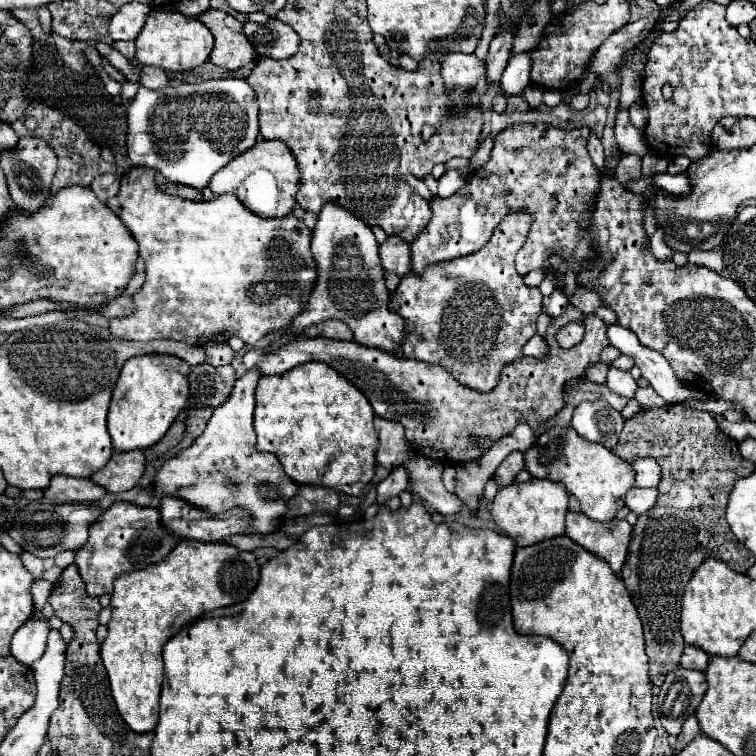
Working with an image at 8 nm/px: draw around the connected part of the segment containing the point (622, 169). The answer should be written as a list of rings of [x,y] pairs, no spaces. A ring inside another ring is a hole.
[[[624,155],[614,169],[614,177],[620,183],[626,183],[630,179],[640,179],[642,177],[642,159],[638,155]]]

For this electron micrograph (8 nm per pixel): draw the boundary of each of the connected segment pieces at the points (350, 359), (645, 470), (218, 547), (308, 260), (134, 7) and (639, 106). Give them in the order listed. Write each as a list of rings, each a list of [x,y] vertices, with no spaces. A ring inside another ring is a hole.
[[[568,305],[560,317],[550,321],[550,327],[544,335],[546,343],[550,345],[550,355],[544,359],[516,359],[510,363],[510,367],[506,367],[506,371],[502,371],[502,383],[498,383],[498,387],[488,393],[470,391],[470,387],[458,383],[446,369],[438,365],[392,355],[356,341],[296,337],[274,351],[250,349],[242,360],[246,369],[256,367],[262,375],[280,375],[308,361],[326,363],[366,395],[378,417],[402,423],[406,429],[406,439],[418,455],[442,461],[446,465],[460,465],[484,455],[484,451],[490,449],[500,437],[510,435],[520,421],[528,423],[536,431],[546,419],[562,411],[566,405],[564,383],[584,377],[586,367],[600,361],[602,349],[610,345],[606,329],[608,325],[600,317],[584,317],[574,305]],[[568,321],[584,321],[586,333],[582,343],[572,349],[562,349],[558,347],[554,335]]]
[[[636,459],[632,467],[636,473],[636,487],[656,487],[660,483],[660,467],[654,459]]]
[[[182,541],[160,563],[154,563],[142,571],[134,571],[132,575],[120,575],[114,581],[108,635],[100,647],[100,655],[112,685],[112,697],[116,701],[116,707],[132,731],[150,733],[158,723],[158,695],[164,677],[162,673],[164,643],[184,625],[198,619],[202,613],[242,603],[256,589],[258,581],[260,581],[260,565],[254,553],[238,551],[228,543],[200,543],[200,541]]]
[[[132,167],[126,171],[126,175],[120,181],[120,191],[116,197],[108,201],[108,207],[122,219],[122,223],[128,227],[128,231],[134,235],[134,239],[140,245],[140,257],[146,263],[146,283],[144,287],[134,295],[136,301],[136,313],[126,319],[112,319],[110,321],[110,333],[120,337],[120,339],[130,339],[130,341],[152,341],[152,339],[174,339],[174,341],[184,341],[190,345],[208,345],[208,343],[226,343],[230,337],[240,337],[246,345],[254,345],[268,333],[276,333],[280,329],[290,327],[292,319],[304,311],[306,299],[310,297],[314,289],[314,281],[318,281],[318,269],[314,265],[314,257],[310,251],[310,239],[312,231],[304,225],[302,219],[296,219],[292,213],[280,219],[264,219],[254,213],[250,213],[234,195],[222,195],[214,197],[212,201],[186,201],[180,197],[172,197],[162,193],[156,183],[154,183],[154,171],[144,169],[144,167]]]
[[[126,3],[112,19],[110,19],[110,37],[134,41],[142,31],[150,7],[144,3]]]
[[[638,101],[638,103],[634,103],[628,111],[630,111],[632,125],[634,125],[638,131],[642,131],[642,129],[646,127],[646,119],[648,119],[648,109],[644,107],[644,103]]]

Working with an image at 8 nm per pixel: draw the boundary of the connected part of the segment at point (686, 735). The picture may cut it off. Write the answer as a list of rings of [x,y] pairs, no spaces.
[[[688,717],[686,719],[686,723],[682,725],[682,733],[678,735],[678,743],[676,743],[676,751],[680,751],[680,749],[684,749],[694,737],[698,737],[700,735],[700,727],[698,727],[698,721],[696,721],[696,717]]]

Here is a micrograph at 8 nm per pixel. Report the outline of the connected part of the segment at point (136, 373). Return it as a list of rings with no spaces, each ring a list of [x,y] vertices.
[[[140,355],[128,359],[116,381],[108,411],[108,433],[116,451],[148,449],[158,443],[188,401],[190,365],[172,355]]]

